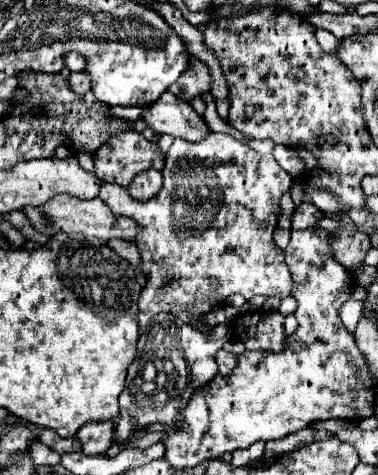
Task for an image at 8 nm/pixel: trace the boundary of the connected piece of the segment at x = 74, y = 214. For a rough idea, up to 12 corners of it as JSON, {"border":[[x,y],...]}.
{"border":[[60,194],[24,206],[46,234],[80,232],[100,240],[136,236],[136,222],[112,216],[100,200]]}

